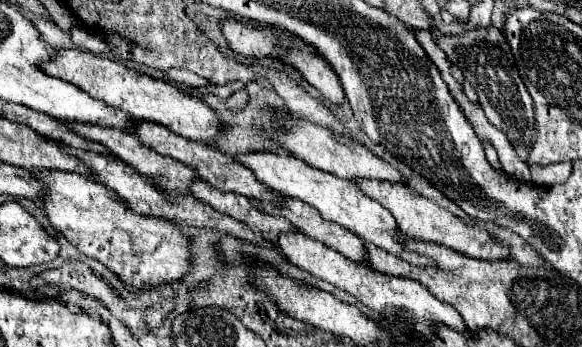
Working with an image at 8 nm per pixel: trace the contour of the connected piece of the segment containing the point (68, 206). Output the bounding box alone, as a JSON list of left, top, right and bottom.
[36,173,192,293]

